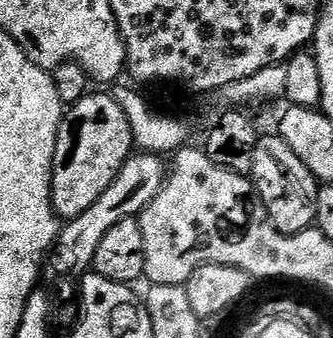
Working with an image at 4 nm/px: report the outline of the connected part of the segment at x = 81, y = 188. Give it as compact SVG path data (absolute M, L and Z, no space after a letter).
M102 92L95 96L87 94L69 105L56 138L50 187L50 204L54 213L66 222L84 214L84 210L88 210L88 206L92 206L92 202L112 186L116 174L120 174L135 148L128 114L124 114L120 102L116 102L113 95L106 93L105 96Z

